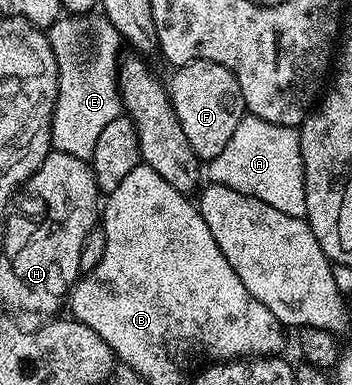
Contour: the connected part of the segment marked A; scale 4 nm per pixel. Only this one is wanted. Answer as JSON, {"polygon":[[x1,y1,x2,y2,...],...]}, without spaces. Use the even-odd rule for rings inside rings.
{"polygon":[[251,113,234,129,234,137,226,141,226,149,218,153,206,167,211,182,220,183,238,193,264,201,290,217,306,216,306,185,304,184,304,158,300,148,300,133,295,127,274,125,262,121]]}

